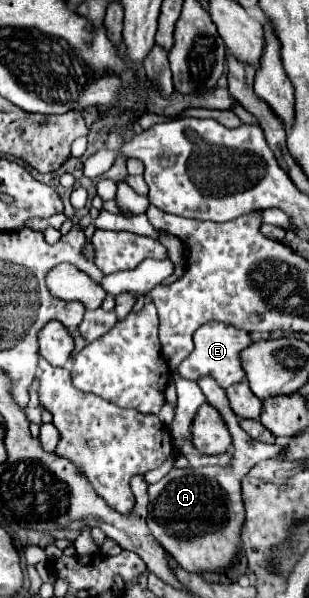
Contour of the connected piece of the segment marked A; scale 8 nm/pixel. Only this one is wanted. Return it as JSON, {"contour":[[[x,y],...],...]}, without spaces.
{"contour":[[[200,377],[196,383],[206,395],[206,401],[218,407],[232,433],[234,459],[228,467],[170,469],[170,473],[164,475],[158,483],[148,485],[150,505],[146,523],[156,541],[176,559],[180,567],[186,567],[186,571],[224,573],[236,563],[240,555],[240,533],[246,521],[240,481],[262,459],[280,457],[282,445],[266,445],[250,439],[250,435],[246,435],[246,431],[242,431],[242,427],[238,425],[238,417],[234,415],[234,411],[230,411],[224,389],[218,387],[218,383],[214,383],[214,379],[210,377]]]}

